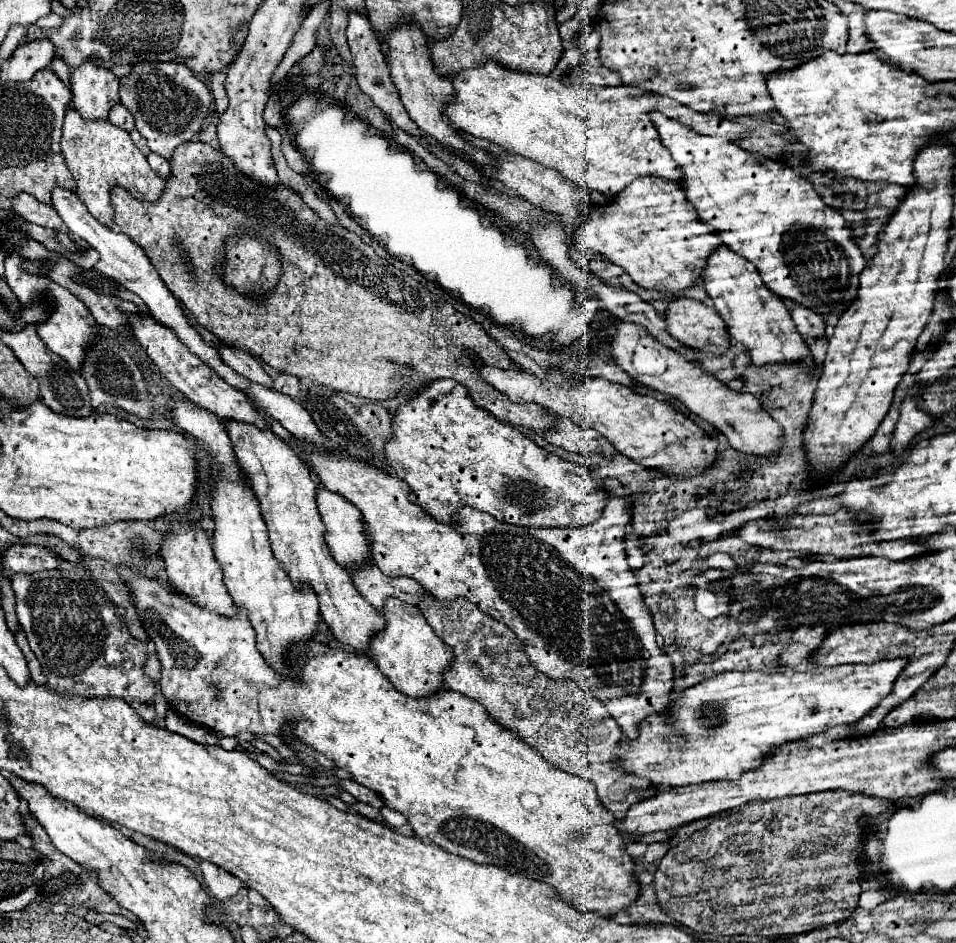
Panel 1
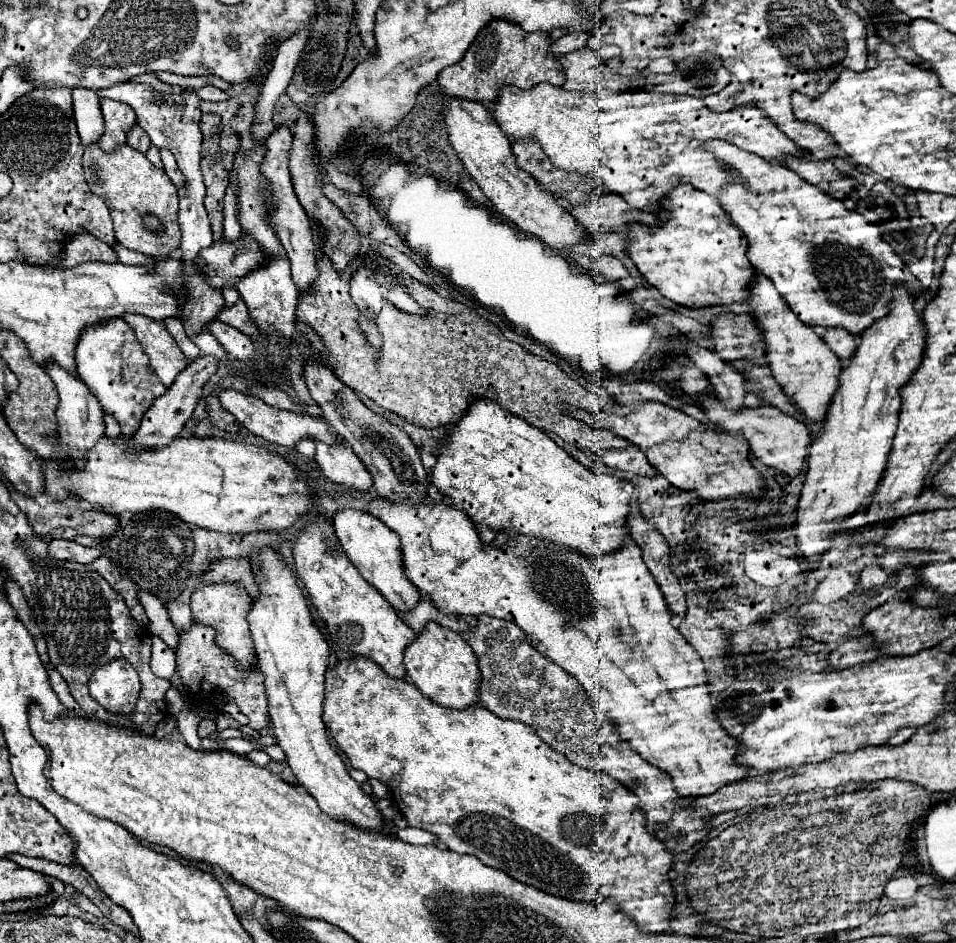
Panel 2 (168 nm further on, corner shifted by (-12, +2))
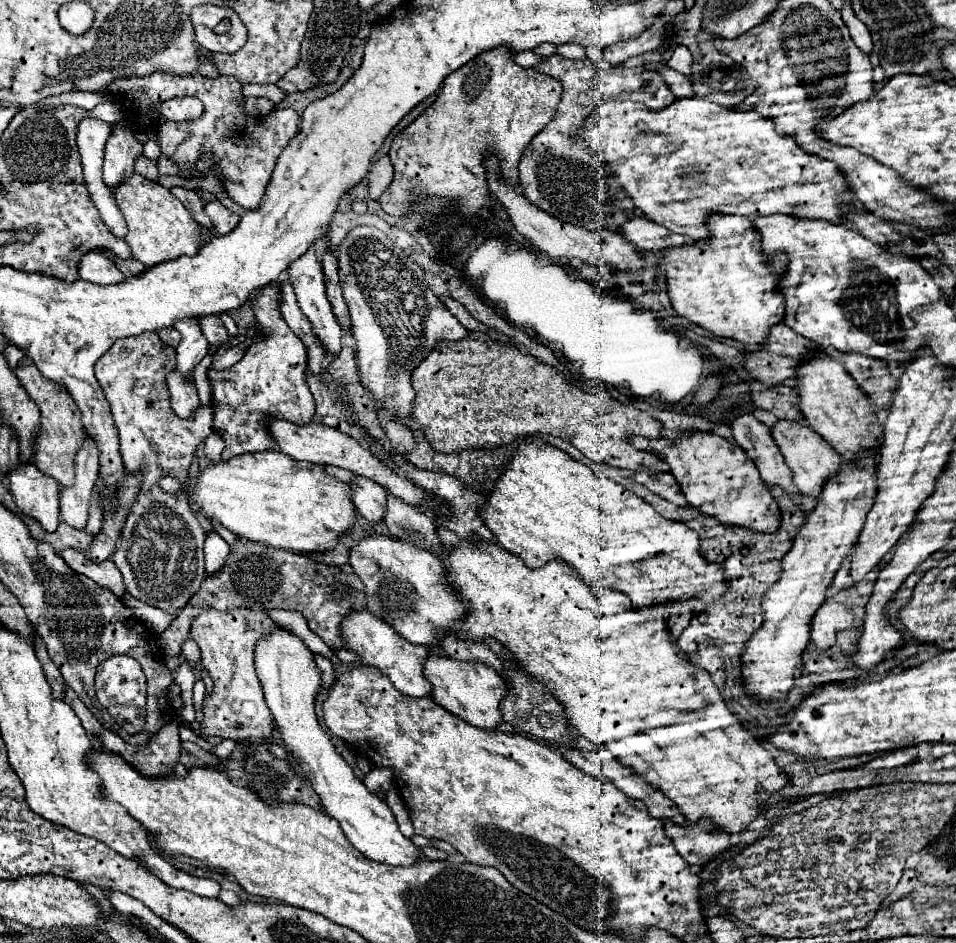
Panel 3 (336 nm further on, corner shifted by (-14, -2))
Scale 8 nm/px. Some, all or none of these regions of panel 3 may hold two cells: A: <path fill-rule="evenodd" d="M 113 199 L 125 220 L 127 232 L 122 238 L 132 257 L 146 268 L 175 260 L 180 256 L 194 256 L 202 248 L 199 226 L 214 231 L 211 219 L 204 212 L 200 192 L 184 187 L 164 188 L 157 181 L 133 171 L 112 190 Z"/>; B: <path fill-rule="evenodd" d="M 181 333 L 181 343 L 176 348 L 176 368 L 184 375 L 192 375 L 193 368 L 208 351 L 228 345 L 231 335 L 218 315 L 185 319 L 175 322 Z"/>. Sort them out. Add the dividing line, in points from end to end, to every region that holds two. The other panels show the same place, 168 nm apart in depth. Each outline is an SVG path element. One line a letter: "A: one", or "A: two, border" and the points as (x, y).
A: two, border (170, 189), (184, 207), (199, 225)
B: two, border (198, 318), (200, 330), (211, 349)

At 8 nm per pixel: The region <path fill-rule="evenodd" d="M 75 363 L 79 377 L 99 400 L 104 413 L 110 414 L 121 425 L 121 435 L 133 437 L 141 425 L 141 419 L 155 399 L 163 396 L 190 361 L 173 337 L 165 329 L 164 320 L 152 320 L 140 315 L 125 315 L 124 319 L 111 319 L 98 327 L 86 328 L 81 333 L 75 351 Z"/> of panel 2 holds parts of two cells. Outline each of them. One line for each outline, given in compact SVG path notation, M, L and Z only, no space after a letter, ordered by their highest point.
M125 315L124 320L143 345L154 372L169 388L190 361L165 329L164 320L152 320L140 315Z
M111 319L98 327L86 328L77 342L75 363L80 379L99 400L104 413L119 422L121 435L126 438L135 435L153 401L167 392L149 363L143 345L124 319Z

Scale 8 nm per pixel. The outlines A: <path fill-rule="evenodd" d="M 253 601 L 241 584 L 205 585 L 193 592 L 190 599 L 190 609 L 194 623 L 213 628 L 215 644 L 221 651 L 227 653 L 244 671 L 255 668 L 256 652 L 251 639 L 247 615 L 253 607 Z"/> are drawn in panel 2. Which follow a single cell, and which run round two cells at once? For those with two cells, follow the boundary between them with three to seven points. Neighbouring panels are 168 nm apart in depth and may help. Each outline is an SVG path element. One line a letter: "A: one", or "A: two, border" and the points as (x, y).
A: one

